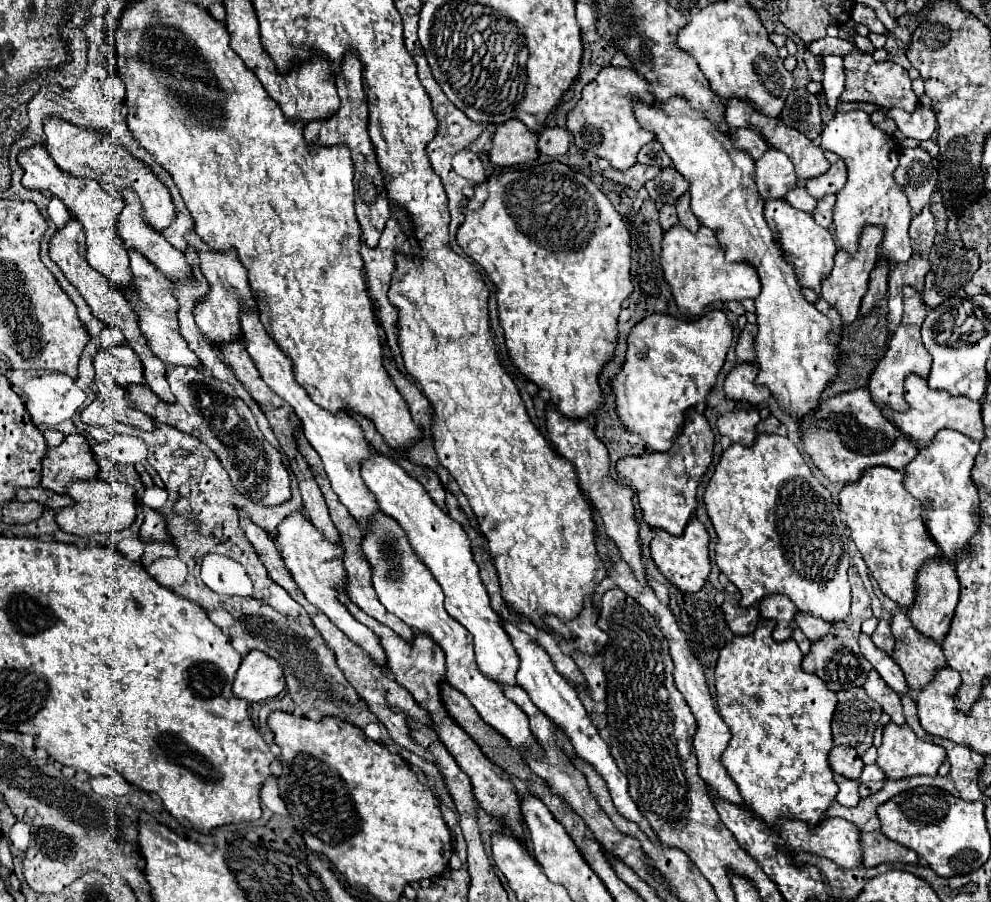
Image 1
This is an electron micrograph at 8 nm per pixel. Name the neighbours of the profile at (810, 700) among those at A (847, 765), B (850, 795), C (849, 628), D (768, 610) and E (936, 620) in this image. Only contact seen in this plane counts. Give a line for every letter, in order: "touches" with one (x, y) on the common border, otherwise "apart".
A: touches (828, 760)
B: touches (837, 784)
C: touches (816, 675)
D: touches (773, 629)
E: apart

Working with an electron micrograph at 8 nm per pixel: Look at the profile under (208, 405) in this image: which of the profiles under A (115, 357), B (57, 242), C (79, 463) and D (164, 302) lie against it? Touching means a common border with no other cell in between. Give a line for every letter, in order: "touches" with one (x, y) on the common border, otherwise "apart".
A: touches (130, 403)
B: touches (159, 395)
C: apart
D: touches (185, 365)

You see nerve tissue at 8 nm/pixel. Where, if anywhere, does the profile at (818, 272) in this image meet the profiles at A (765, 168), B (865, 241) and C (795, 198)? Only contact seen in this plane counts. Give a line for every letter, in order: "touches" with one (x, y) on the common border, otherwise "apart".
A: touches (773, 197)
B: touches (829, 271)
C: touches (795, 207)

